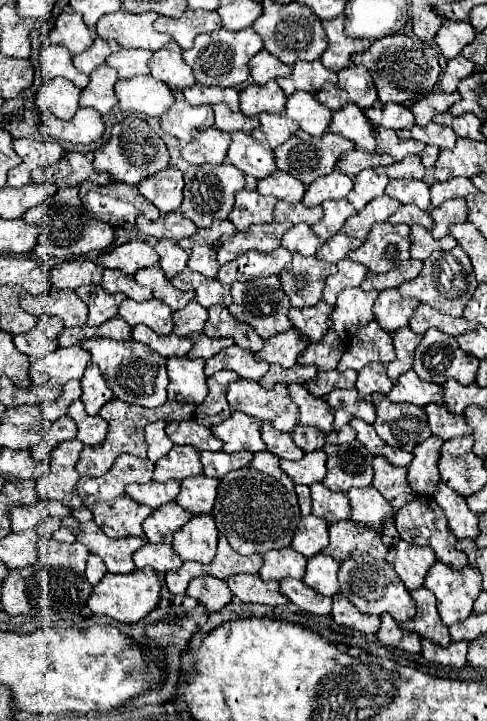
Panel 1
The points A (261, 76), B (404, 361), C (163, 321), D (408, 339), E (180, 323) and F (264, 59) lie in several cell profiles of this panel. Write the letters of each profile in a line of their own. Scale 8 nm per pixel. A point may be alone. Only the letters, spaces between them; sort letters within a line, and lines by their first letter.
A F
B D
C
E

